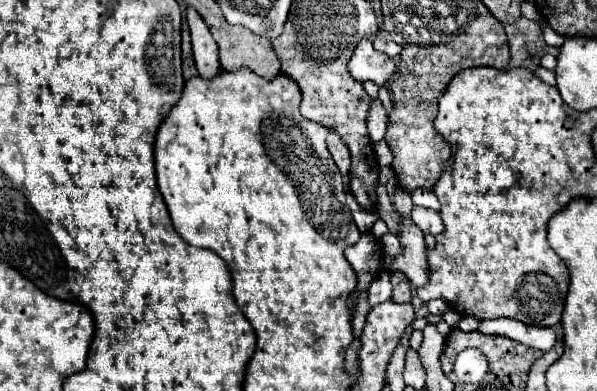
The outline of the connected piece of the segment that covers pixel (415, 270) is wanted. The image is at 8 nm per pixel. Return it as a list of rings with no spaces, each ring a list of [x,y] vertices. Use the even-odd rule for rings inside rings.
[[[378,185],[378,213],[386,221],[388,231],[400,237],[400,255],[394,259],[390,271],[402,271],[412,287],[422,287],[428,283],[428,263],[426,263],[426,243],[424,233],[410,221],[410,217],[402,217],[390,201],[384,185]]]

